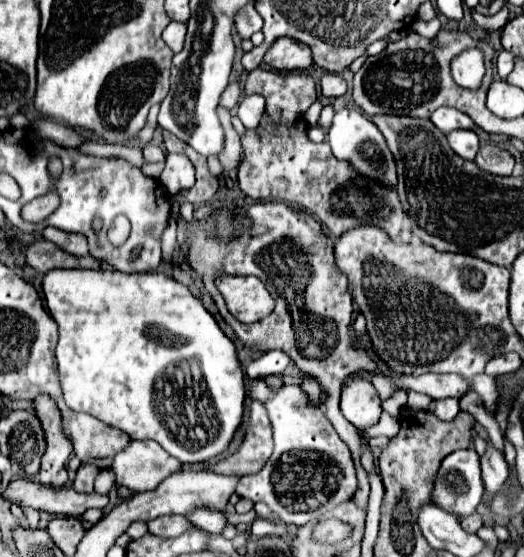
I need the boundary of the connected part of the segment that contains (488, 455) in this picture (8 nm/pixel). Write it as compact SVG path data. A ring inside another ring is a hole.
M487 442L487 452L481 456L481 470L483 470L483 484L489 494L497 494L505 488L507 482L507 462L501 452L497 452L489 442Z

